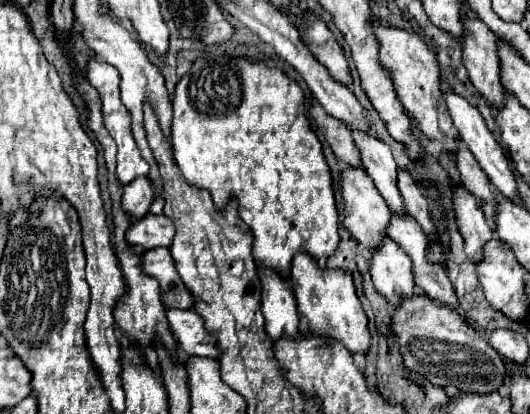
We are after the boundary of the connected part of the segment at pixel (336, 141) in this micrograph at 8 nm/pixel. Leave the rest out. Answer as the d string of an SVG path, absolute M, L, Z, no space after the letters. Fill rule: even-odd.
M312 101L310 115L312 115L312 119L316 121L318 129L322 131L322 135L326 137L326 141L330 143L334 155L336 155L344 165L348 165L348 167L352 167L352 169L362 167L362 163L360 163L360 153L356 151L356 147L354 147L354 143L352 143L352 133L348 131L348 127L346 127L342 121L330 117L330 115L324 111L324 107L320 107L318 101Z

